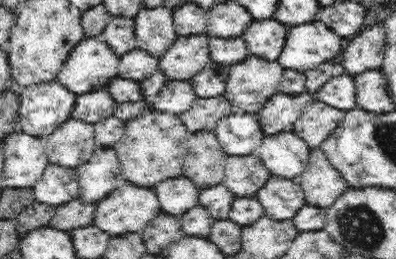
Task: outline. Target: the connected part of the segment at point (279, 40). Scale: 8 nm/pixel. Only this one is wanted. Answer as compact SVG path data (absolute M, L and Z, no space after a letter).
M271 18L253 20L242 37L250 55L276 61L286 44L287 33L287 26Z

